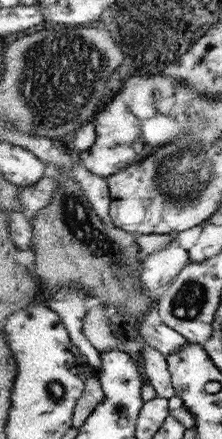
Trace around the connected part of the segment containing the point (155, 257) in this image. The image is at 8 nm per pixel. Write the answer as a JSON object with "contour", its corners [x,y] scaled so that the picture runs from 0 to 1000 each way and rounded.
{"contour":[[[797,547],[743,572],[644,583],[644,590],[640,651],[671,663],[779,645],[802,622],[860,597],[847,572],[815,565]]]}

